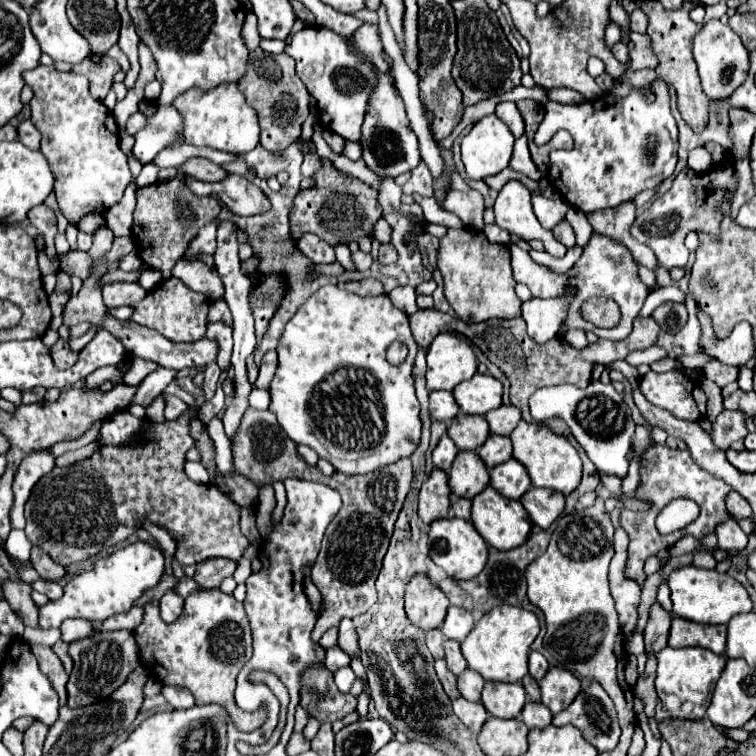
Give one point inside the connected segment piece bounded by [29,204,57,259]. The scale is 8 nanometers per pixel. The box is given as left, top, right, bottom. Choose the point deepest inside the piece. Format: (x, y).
(43, 218)

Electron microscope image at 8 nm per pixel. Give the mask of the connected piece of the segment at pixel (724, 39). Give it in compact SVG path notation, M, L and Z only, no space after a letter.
M711 20L707 24L703 24L701 32L695 36L695 46L693 46L693 54L695 54L695 62L699 66L699 76L701 76L701 86L703 92L711 98L711 100L723 100L729 98L731 92L735 88L739 88L739 84L743 84L743 80L747 78L747 70L749 70L749 52L743 46L741 38L725 24L721 24L719 20Z

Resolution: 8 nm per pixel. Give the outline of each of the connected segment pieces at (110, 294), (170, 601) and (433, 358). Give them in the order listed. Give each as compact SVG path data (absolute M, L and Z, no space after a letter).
M109 282L103 286L103 302L107 306L125 306L143 300L147 292L139 284L129 282Z
M167 590L161 598L161 618L169 624L179 618L183 610L183 598L177 594L177 590Z
M455 334L435 336L427 350L426 386L429 392L451 391L463 380L477 372L477 358L473 348Z

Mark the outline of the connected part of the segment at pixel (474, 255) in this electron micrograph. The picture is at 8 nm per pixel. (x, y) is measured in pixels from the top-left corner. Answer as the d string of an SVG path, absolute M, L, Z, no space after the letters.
M449 228L447 236L441 238L437 264L443 276L445 296L463 322L485 322L491 318L521 316L521 300L515 294L511 254L507 246L491 244L485 236L477 236L477 232L471 228Z

